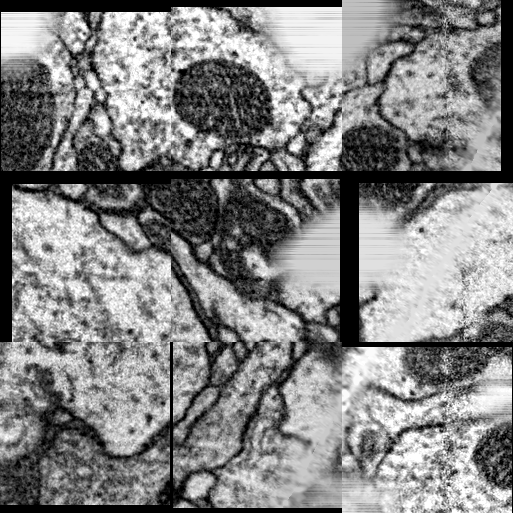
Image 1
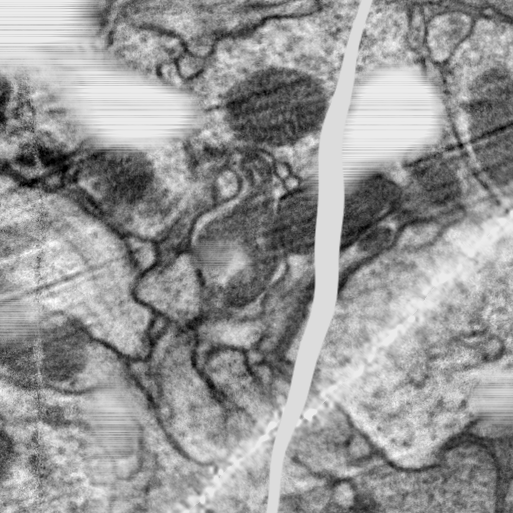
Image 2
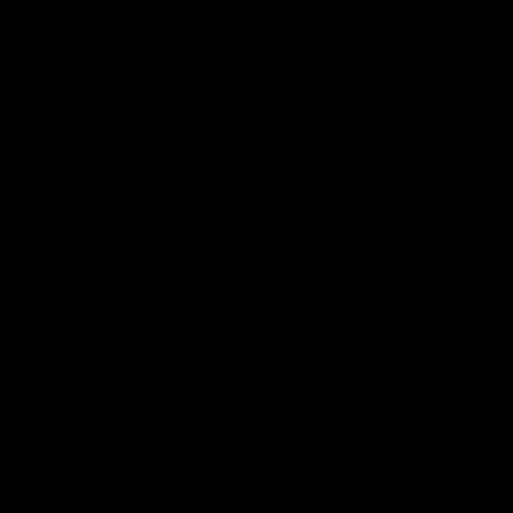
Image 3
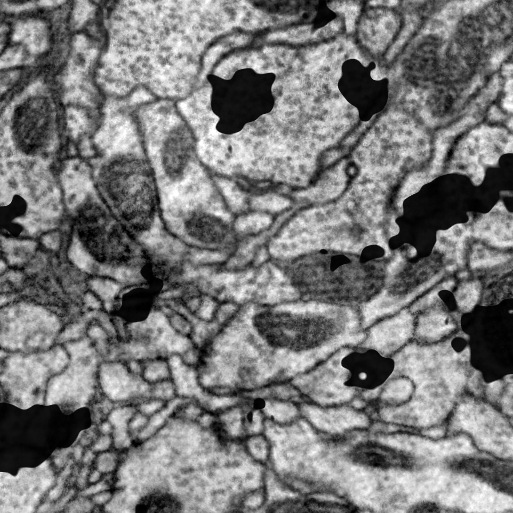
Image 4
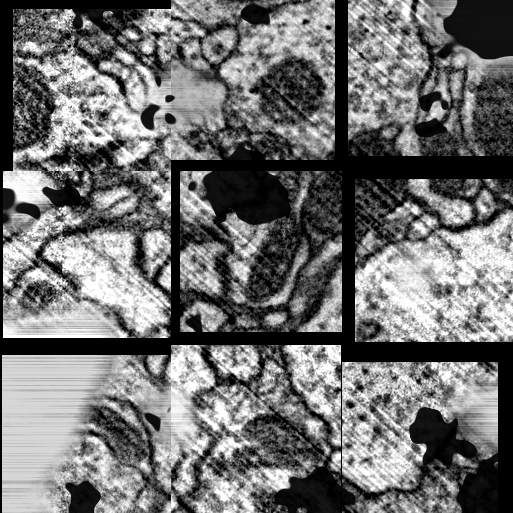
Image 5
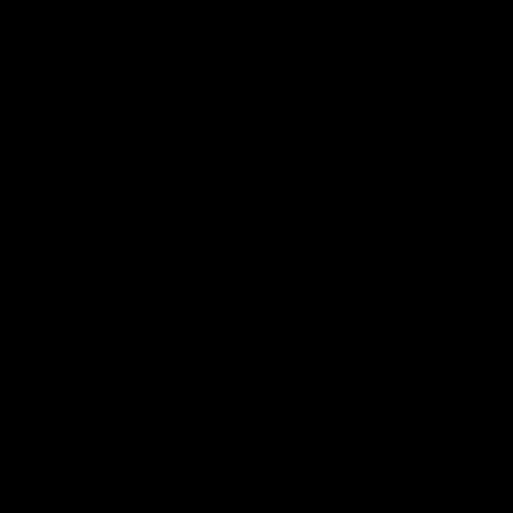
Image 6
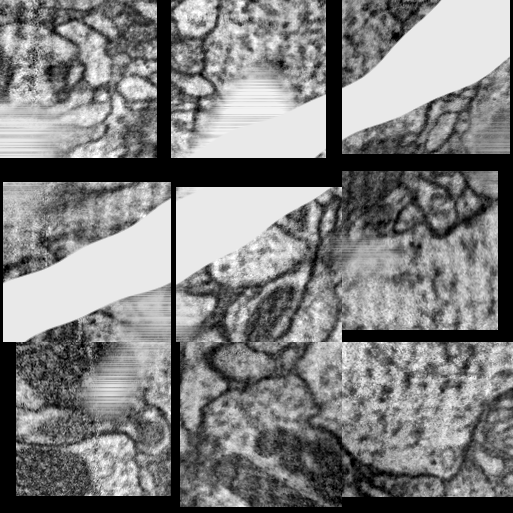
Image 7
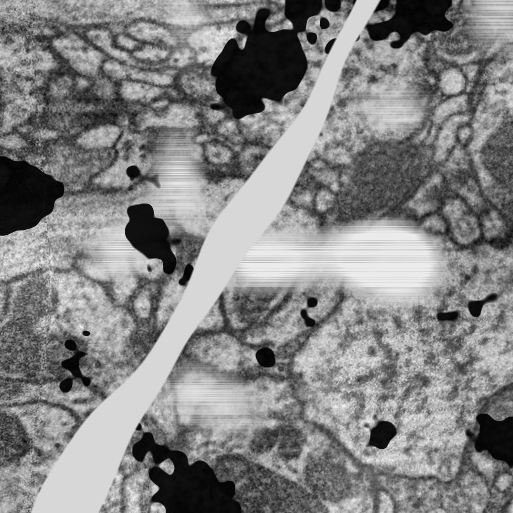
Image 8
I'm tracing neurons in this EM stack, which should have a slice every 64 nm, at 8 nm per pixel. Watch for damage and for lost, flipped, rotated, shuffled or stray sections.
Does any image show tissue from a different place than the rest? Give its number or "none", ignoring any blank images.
4

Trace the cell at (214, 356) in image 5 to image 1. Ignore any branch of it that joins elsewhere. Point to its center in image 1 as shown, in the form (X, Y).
(75, 479)

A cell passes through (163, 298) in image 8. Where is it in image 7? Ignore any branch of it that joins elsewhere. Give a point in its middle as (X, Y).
(200, 385)

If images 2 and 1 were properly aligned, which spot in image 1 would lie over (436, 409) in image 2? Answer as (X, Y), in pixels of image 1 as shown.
(100, 396)

